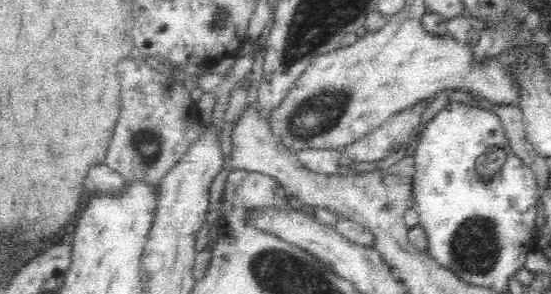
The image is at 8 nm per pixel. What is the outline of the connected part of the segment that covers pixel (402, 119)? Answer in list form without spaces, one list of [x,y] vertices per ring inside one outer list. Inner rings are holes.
[[[417,105],[405,109],[384,121],[375,131],[368,133],[361,139],[340,148],[340,154],[353,163],[374,162],[381,160],[400,145],[408,144],[413,147],[412,141],[417,135],[421,113],[428,105]]]

